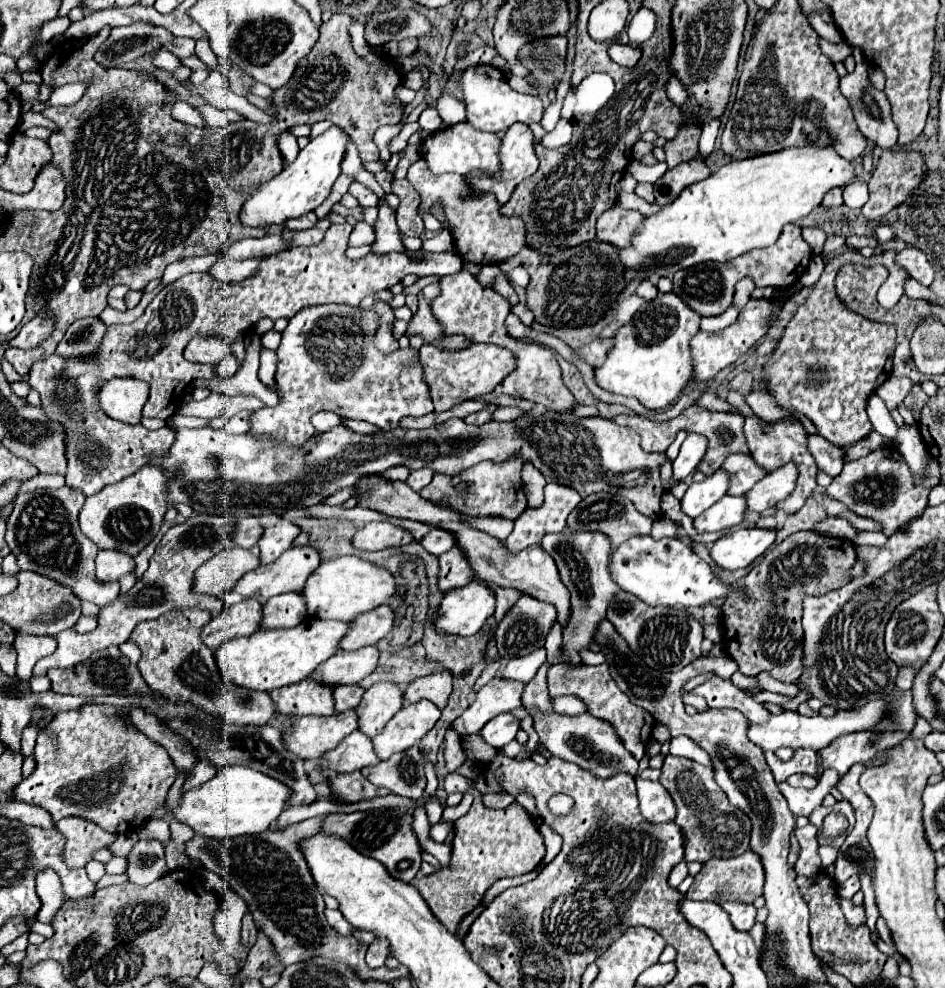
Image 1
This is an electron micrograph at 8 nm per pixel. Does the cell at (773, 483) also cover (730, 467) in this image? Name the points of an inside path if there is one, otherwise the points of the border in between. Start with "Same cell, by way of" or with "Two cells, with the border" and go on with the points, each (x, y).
Two cells, with the border (744, 495), (746, 492), (748, 492), (750, 488), (753, 488), (760, 480), (762, 480), (764, 476), (767, 476), (767, 474)

